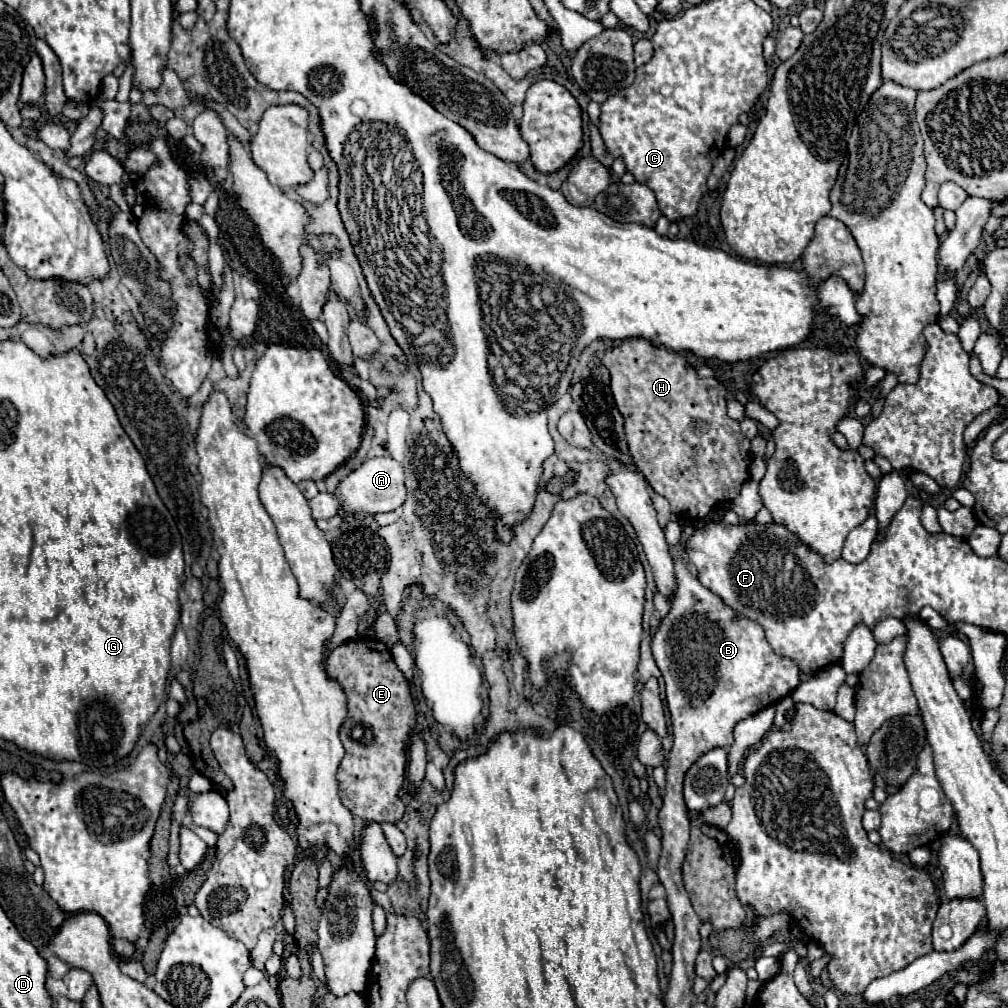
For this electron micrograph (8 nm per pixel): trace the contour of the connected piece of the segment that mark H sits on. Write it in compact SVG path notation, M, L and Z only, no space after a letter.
M627 339L609 349L603 357L611 371L611 391L617 409L625 417L625 433L637 469L645 475L649 485L671 503L671 513L689 519L703 519L717 503L737 497L741 485L749 479L751 443L743 437L739 423L727 415L725 387L717 379L701 379L687 367L683 355L653 345L647 339Z

